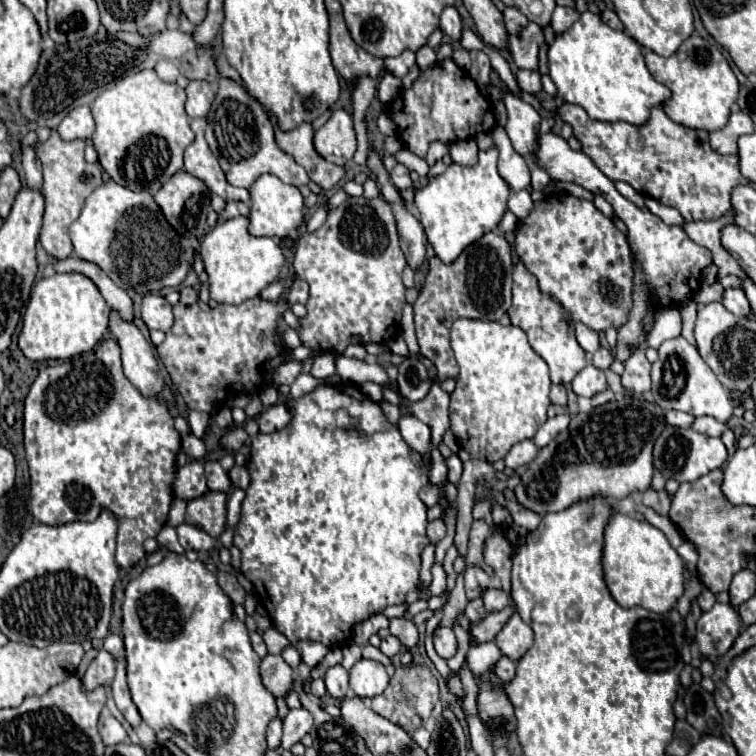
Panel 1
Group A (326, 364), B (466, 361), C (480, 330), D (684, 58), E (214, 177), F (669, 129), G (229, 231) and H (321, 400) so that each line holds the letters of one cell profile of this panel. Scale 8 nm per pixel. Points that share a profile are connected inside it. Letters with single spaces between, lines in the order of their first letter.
A
B C
D
E
F
G
H

